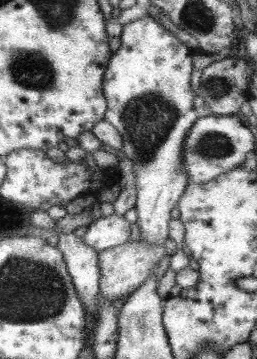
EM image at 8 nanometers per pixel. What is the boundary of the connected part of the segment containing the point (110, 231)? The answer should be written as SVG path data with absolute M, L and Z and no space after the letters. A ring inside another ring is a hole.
M111 214L108 217L96 216L88 229L82 235L82 242L96 253L126 243L130 235L130 225L124 217L119 214Z

